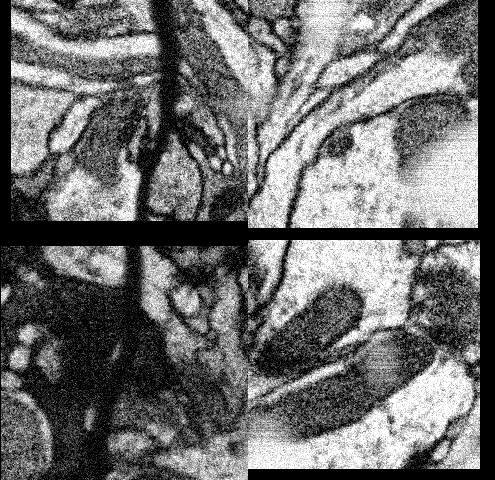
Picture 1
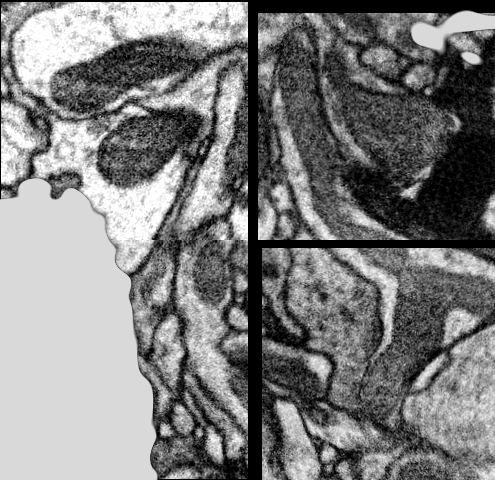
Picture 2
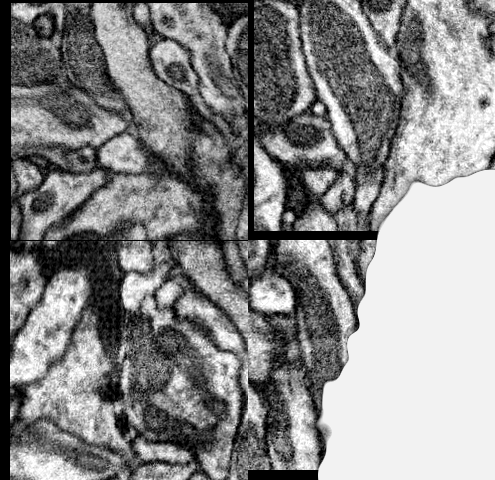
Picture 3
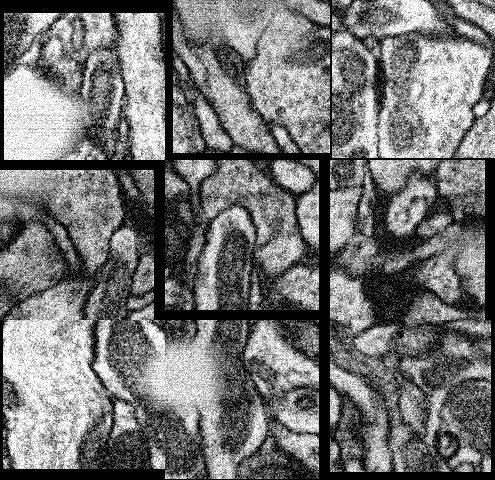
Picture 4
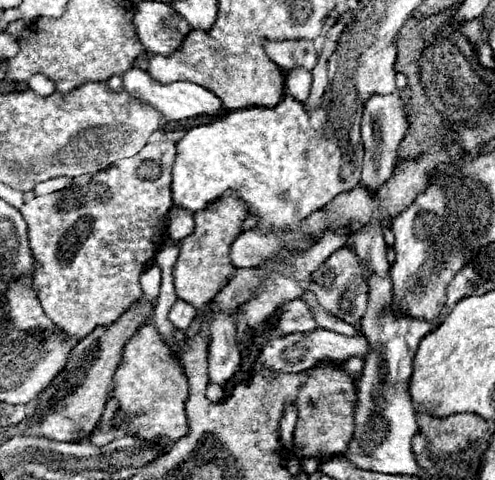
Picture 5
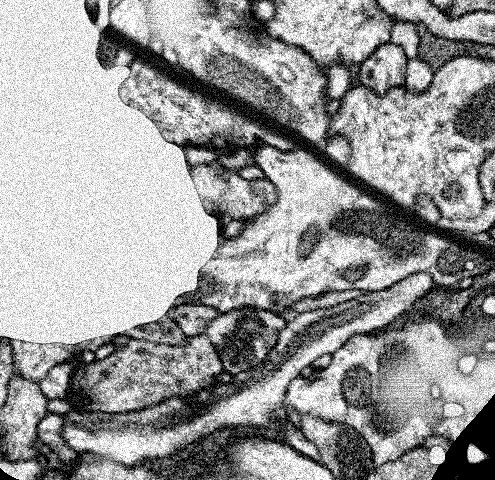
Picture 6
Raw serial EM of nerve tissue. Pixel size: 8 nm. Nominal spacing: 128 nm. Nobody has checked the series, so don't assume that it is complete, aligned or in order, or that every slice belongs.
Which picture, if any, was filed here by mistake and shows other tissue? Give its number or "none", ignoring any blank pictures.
none

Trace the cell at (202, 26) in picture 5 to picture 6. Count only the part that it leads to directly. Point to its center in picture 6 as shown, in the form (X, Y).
(417, 75)

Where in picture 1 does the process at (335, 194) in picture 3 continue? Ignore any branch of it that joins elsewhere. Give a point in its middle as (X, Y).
(262, 83)

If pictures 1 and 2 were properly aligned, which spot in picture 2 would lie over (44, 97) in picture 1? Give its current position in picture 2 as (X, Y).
(457, 418)

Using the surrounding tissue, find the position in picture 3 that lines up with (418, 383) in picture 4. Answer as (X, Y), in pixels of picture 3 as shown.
(80, 85)

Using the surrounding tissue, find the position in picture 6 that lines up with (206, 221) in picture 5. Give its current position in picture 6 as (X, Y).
(266, 181)

